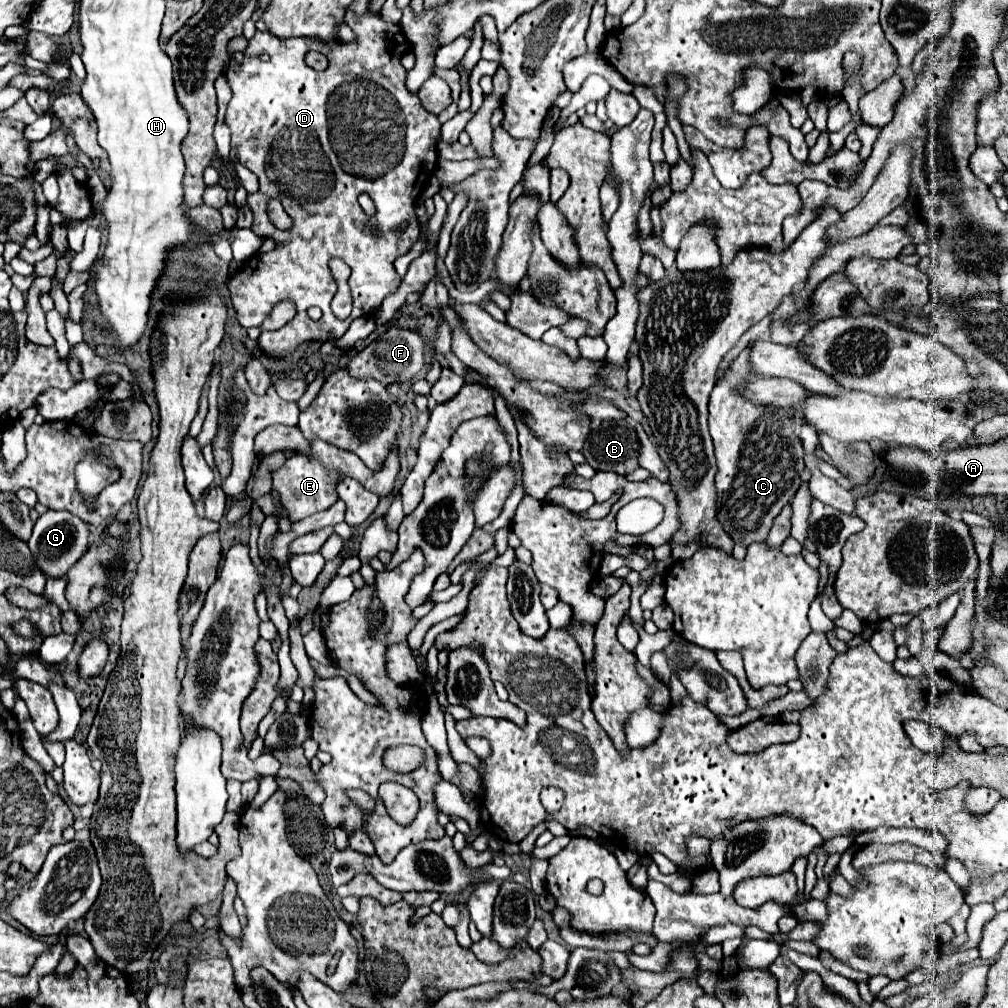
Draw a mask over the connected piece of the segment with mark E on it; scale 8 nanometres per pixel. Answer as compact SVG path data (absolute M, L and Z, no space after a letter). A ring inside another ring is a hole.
M313 440L311 444L311 456L307 456L305 452L297 452L297 450L283 450L285 454L285 464L277 470L271 470L271 480L273 480L273 490L279 494L281 506L287 510L289 520L297 522L303 520L315 512L321 510L329 510L337 500L337 484L341 482L343 476L349 476L353 480L357 480L365 490L377 494L377 496L389 496L395 488L397 482L397 474L399 474L399 442L393 442L391 454L387 456L387 460L383 462L381 470L369 470L359 456L351 454L349 450L341 450L335 448L333 444L327 444L323 440Z

